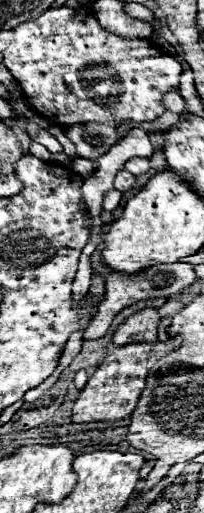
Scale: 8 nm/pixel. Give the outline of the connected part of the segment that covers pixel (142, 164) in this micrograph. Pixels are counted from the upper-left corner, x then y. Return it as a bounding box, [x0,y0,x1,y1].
[125,158,151,176]

